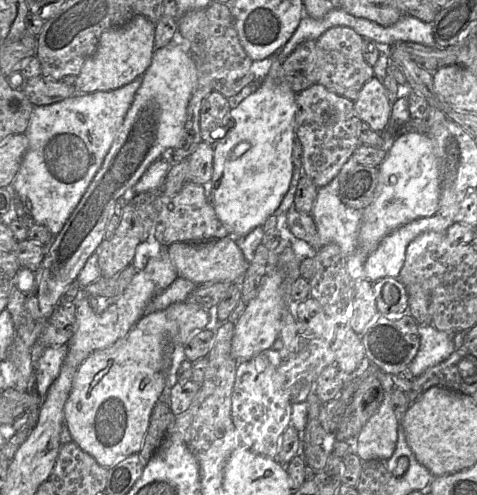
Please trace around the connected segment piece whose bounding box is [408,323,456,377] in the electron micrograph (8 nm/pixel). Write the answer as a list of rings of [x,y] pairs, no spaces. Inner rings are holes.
[[[418,323],[418,351],[408,368],[414,377],[444,361],[456,349],[452,333],[439,331],[430,323]]]

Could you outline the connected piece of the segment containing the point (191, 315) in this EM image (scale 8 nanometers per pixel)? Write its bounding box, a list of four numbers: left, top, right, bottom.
[64,302,210,470]

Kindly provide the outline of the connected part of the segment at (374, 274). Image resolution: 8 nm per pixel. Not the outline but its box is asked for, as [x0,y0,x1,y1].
[364,214,453,283]

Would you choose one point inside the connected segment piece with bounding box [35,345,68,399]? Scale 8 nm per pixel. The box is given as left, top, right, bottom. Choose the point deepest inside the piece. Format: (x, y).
(49, 365)

